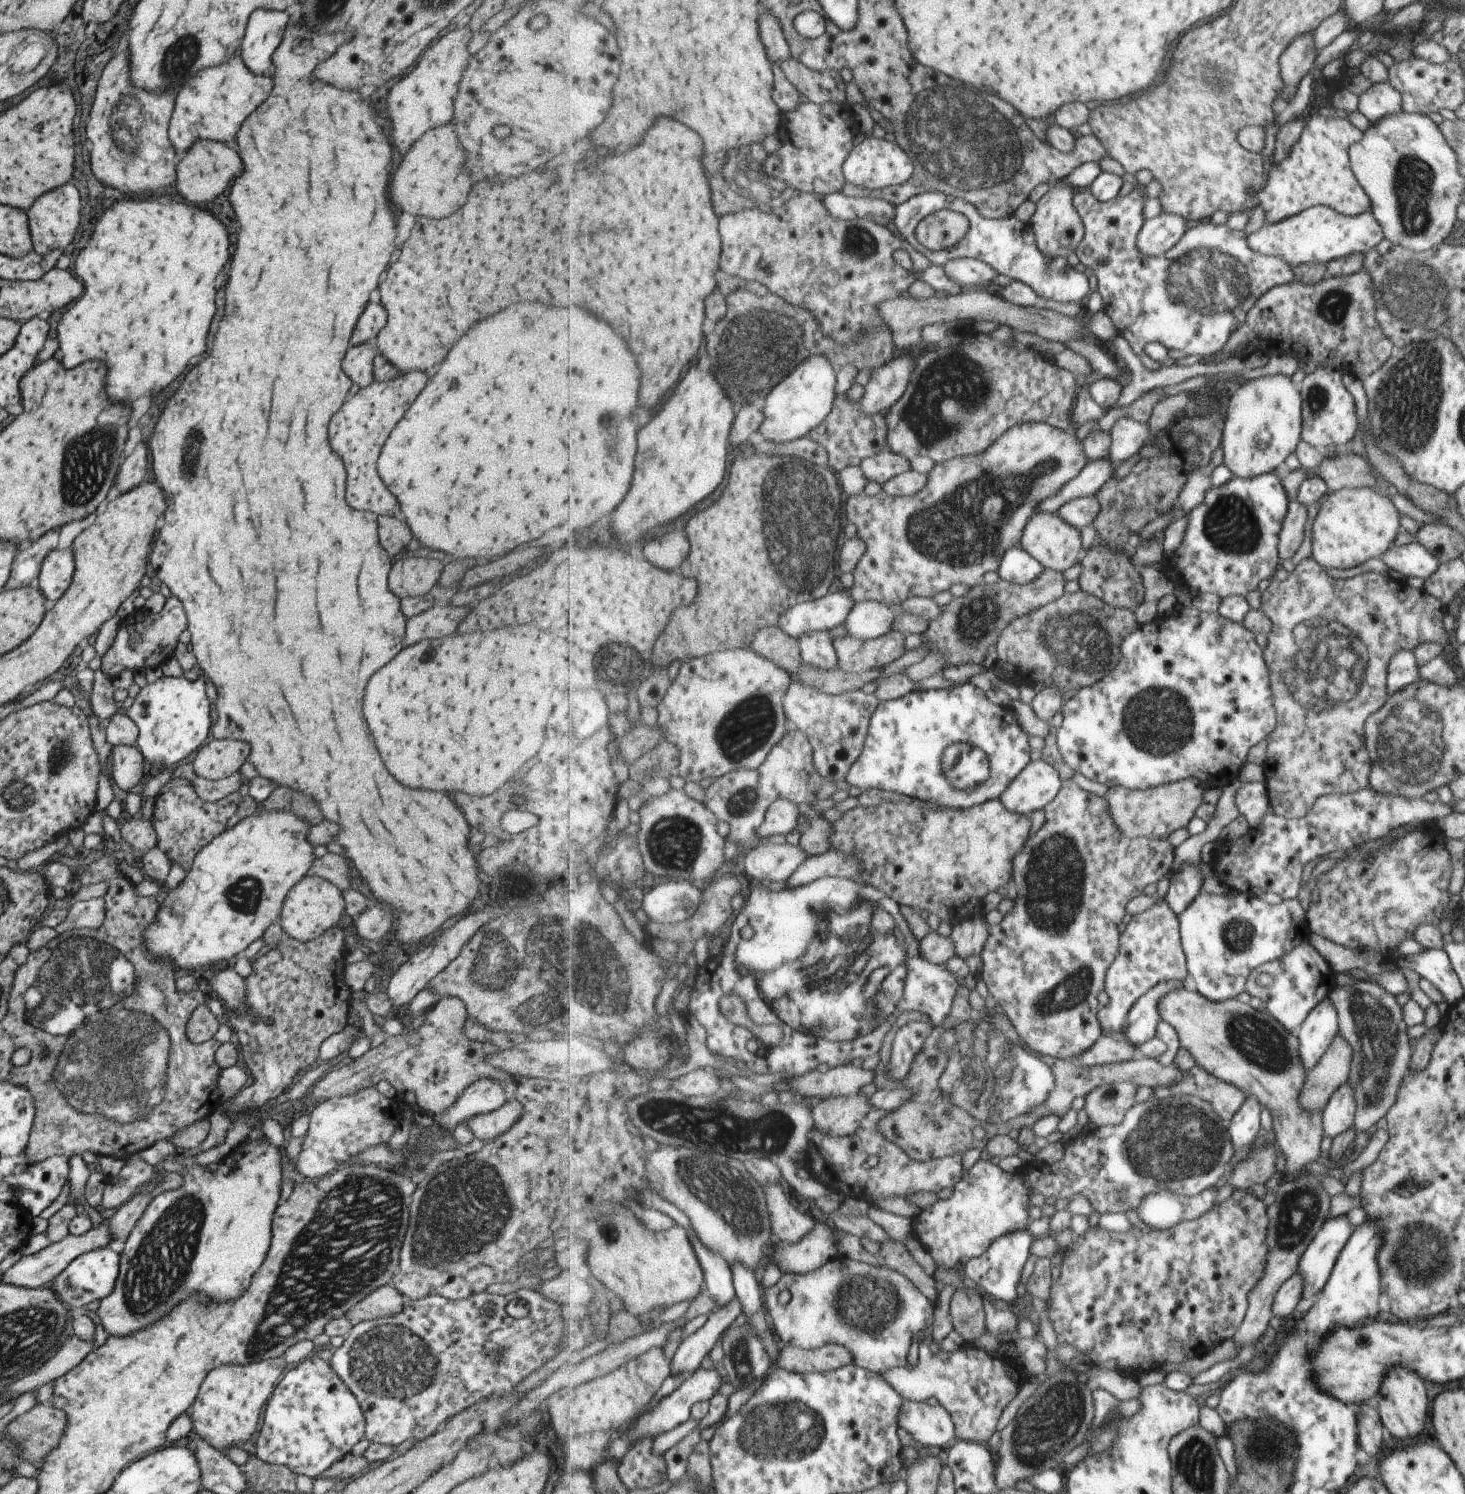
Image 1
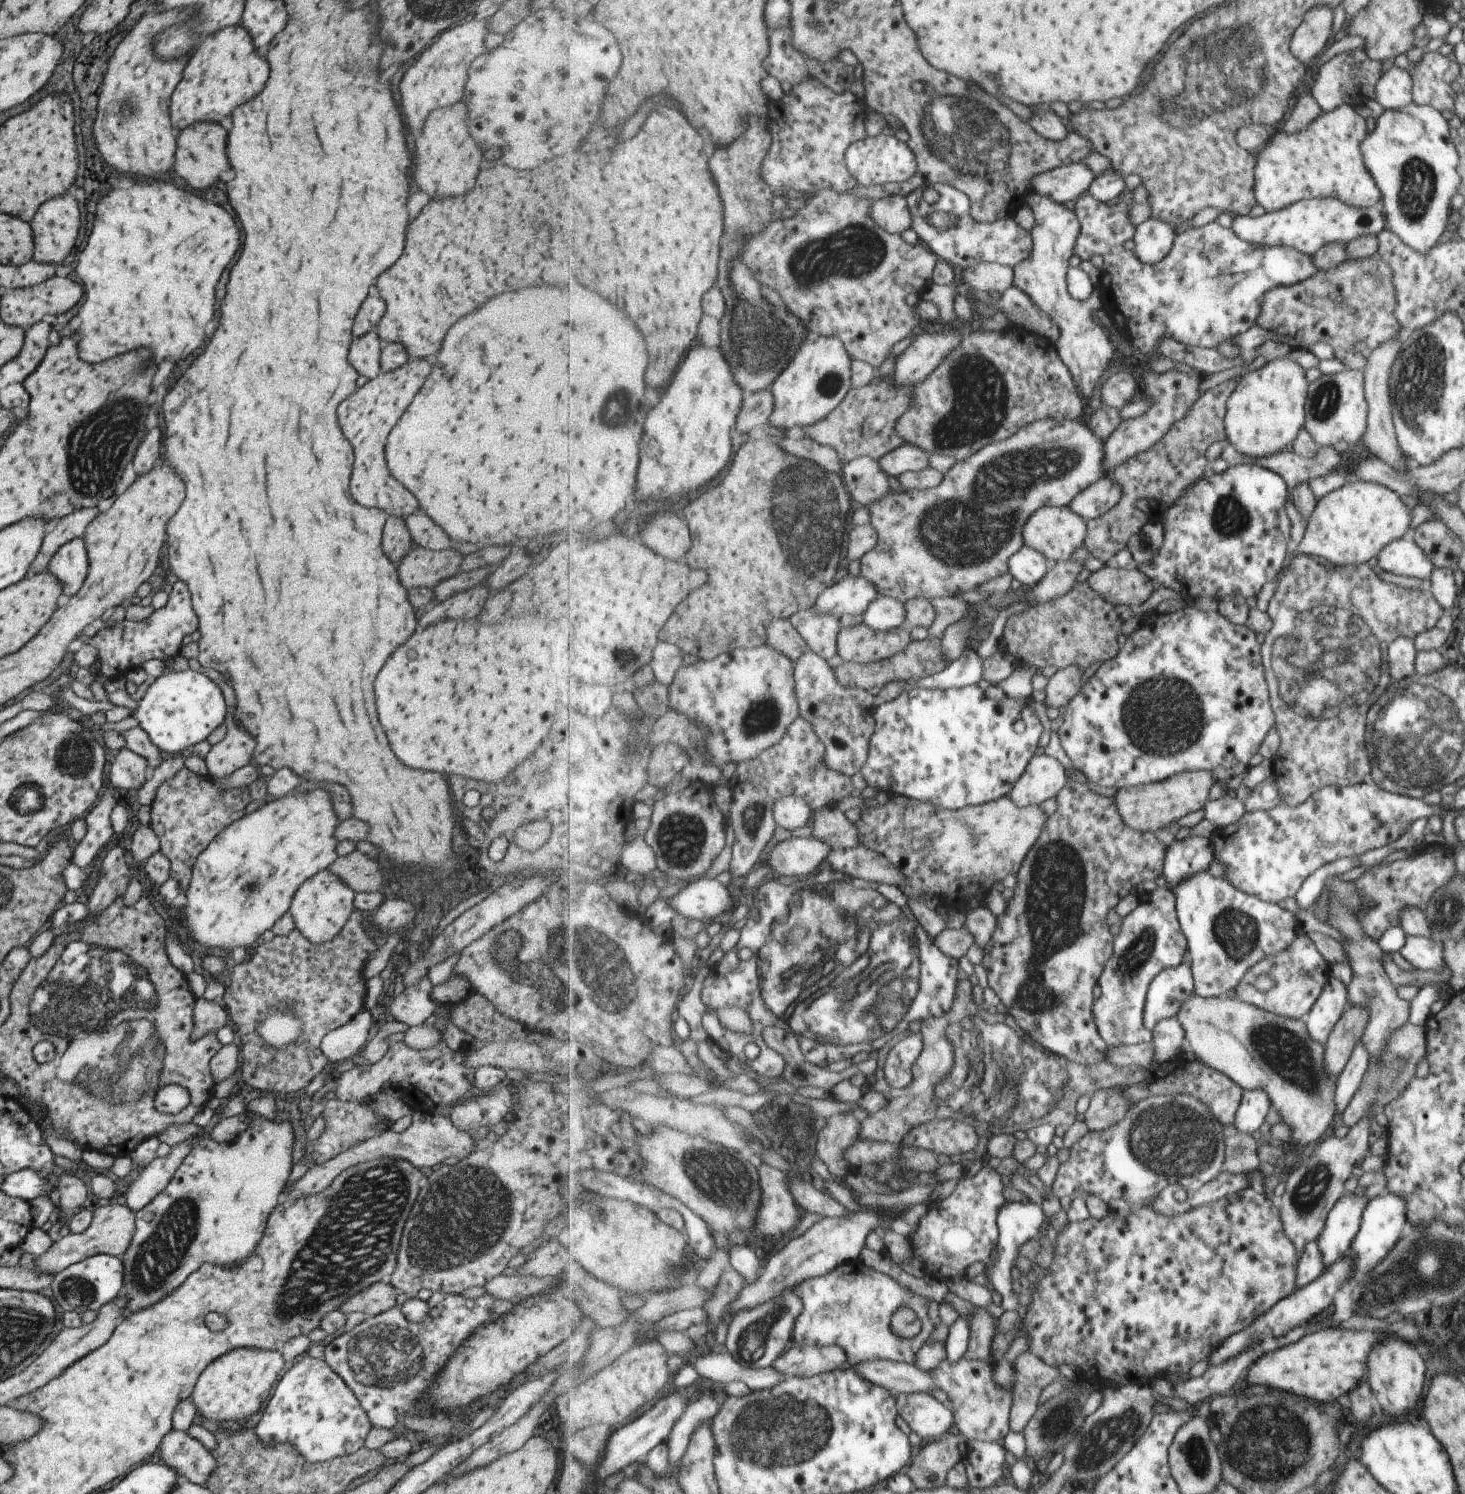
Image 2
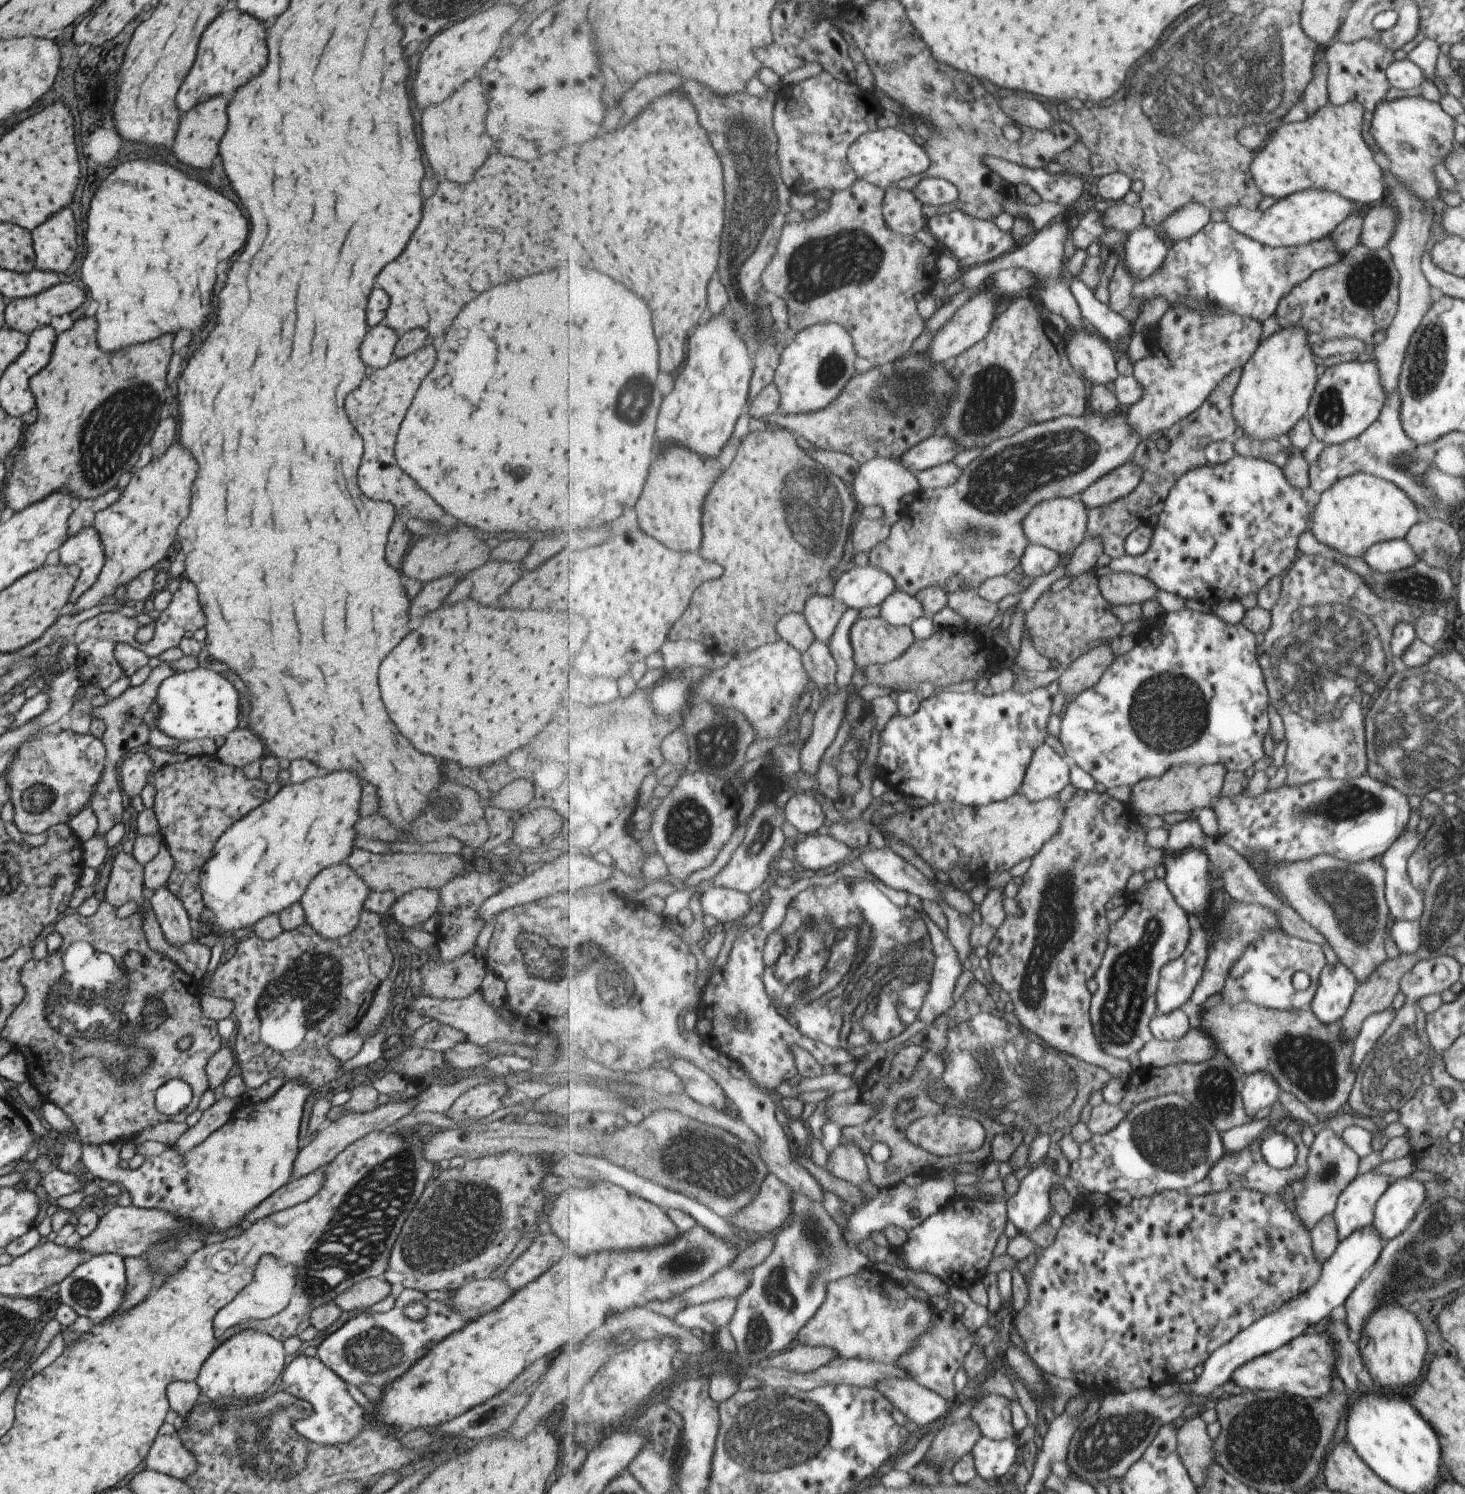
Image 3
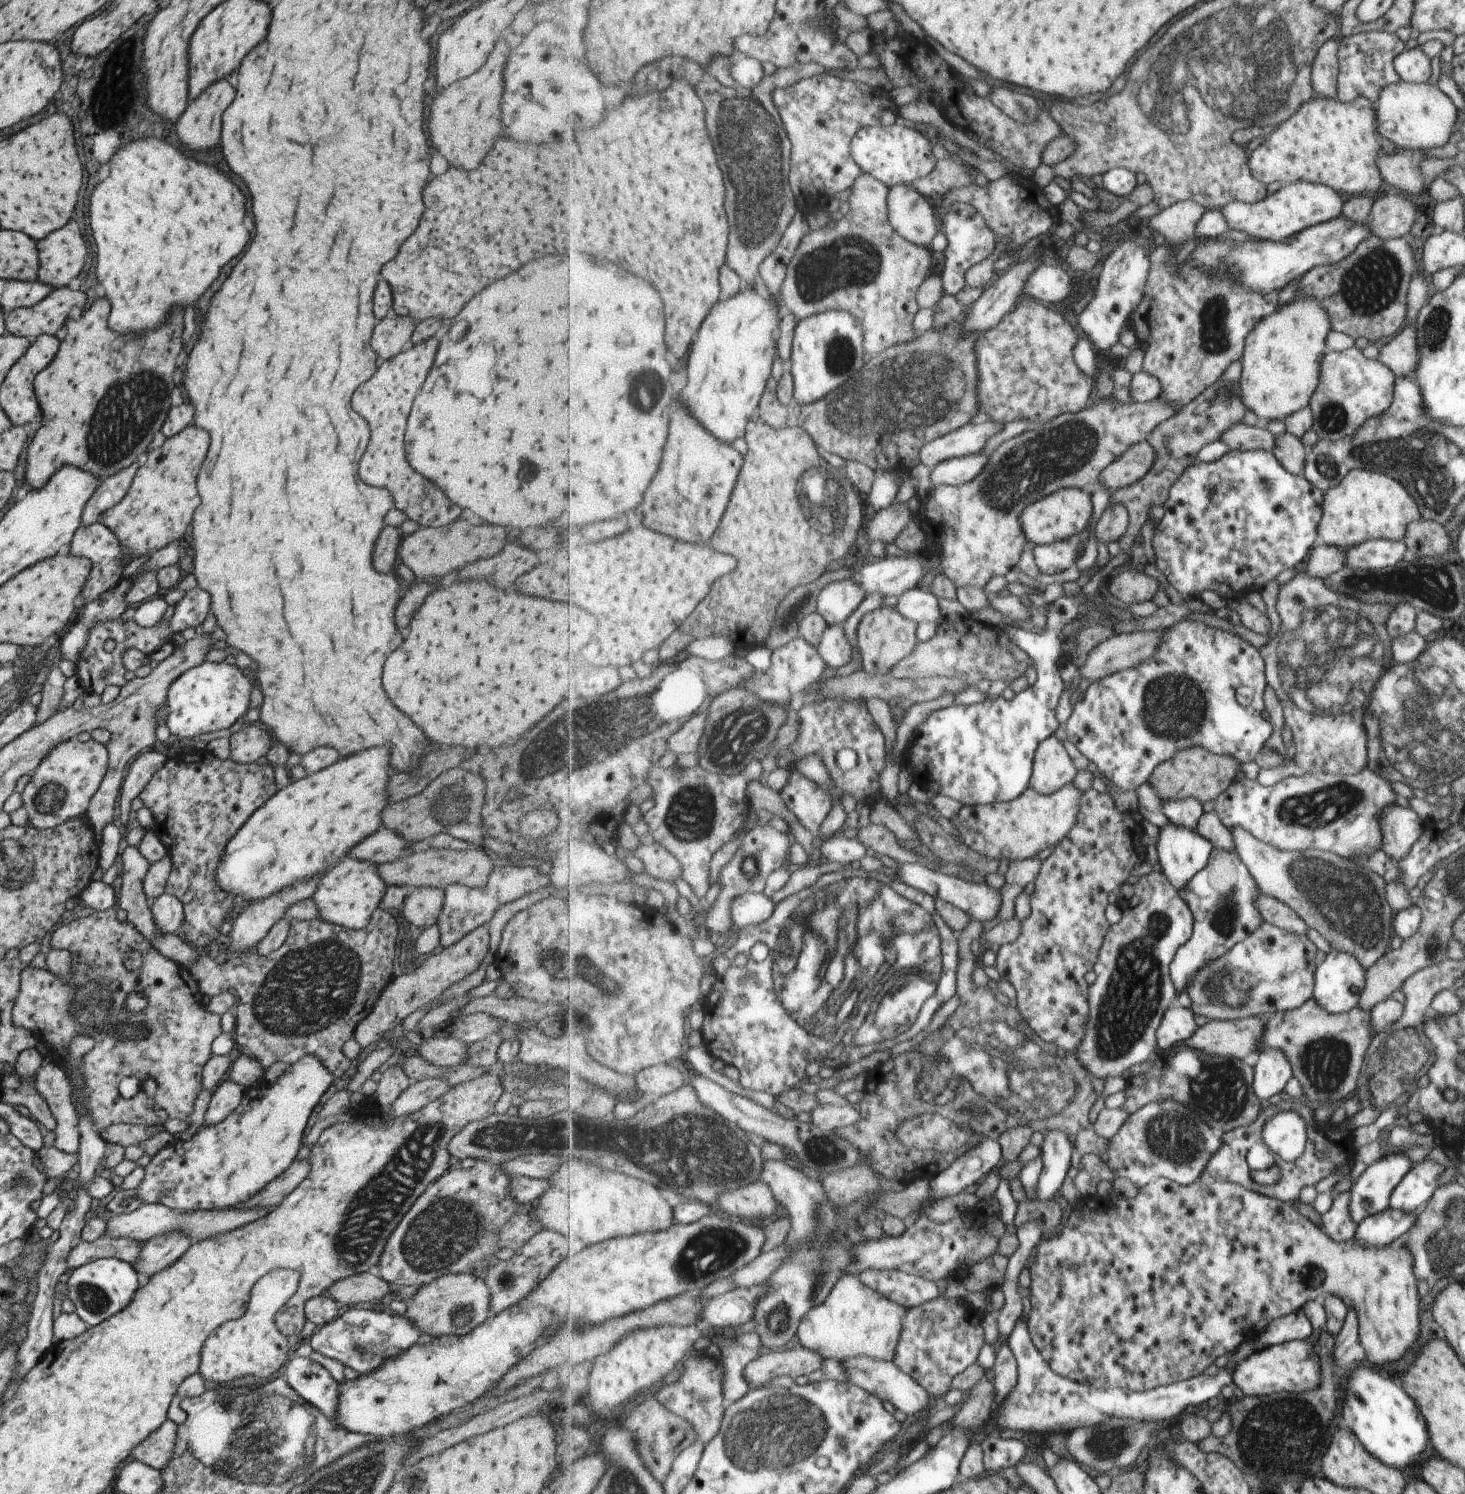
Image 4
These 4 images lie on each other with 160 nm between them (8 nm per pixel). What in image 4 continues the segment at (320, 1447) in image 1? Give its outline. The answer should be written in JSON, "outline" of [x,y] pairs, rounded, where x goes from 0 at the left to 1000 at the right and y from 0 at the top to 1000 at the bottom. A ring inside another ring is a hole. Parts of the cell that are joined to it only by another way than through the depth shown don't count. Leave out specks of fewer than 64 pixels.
{"outline":[[[199,906],[195,914],[193,921],[196,928],[219,948],[225,951],[229,949],[230,944],[231,926],[225,918],[211,909]]]}

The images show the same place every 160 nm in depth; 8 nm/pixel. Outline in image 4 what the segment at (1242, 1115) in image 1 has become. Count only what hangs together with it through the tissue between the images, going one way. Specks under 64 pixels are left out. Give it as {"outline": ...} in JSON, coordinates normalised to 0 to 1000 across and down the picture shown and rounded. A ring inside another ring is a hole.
{"outline":[[[863,702],[859,705],[857,711],[855,729],[859,736],[874,732],[877,726],[882,721],[881,714],[877,705],[872,702]]]}

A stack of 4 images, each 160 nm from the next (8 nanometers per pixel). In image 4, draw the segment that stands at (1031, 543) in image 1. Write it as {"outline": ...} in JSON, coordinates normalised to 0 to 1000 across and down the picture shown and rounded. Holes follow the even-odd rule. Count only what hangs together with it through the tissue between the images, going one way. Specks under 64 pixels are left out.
{"outline":[[[726,327],[717,332],[704,337],[697,345],[698,353],[702,362],[708,365],[717,365],[730,361],[741,355],[747,343],[745,332],[737,327]]]}

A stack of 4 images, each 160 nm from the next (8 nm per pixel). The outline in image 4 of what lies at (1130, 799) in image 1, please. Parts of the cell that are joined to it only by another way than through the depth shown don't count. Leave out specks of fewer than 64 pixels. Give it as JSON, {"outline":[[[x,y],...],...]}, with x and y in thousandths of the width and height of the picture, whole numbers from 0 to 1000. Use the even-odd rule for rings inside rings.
{"outline":[[[814,499],[814,501],[803,503],[802,507],[792,511],[787,517],[784,523],[793,537],[795,535],[817,534],[820,538],[823,539],[844,524],[844,519],[848,518],[847,514],[850,514],[850,511],[844,510],[843,507],[840,507],[838,505],[833,506],[825,503],[821,499]]]}

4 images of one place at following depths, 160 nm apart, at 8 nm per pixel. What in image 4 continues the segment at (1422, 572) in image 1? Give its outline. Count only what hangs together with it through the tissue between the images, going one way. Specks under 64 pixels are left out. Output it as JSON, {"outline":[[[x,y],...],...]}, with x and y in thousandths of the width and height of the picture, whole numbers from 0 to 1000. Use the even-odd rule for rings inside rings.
{"outline":[[[946,361],[933,361],[917,368],[918,380],[928,382],[941,382],[952,379],[954,376],[962,373],[958,361]]]}

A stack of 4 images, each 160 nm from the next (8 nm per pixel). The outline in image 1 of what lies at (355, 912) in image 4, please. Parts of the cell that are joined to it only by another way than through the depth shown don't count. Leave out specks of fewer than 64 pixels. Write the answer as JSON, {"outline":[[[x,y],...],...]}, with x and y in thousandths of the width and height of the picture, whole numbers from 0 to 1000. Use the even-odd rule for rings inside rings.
{"outline":[[[216,586],[208,587],[200,594],[197,594],[197,597],[195,597],[189,617],[193,626],[208,631],[229,620],[231,614],[235,612],[234,608],[235,605],[234,605],[233,597],[227,592]]]}

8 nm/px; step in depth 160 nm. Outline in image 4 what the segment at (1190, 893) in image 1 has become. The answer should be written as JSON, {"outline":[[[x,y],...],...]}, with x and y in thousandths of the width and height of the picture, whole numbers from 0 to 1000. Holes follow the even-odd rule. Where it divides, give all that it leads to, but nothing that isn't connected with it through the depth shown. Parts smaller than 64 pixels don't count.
{"outline":[[[817,534],[795,535],[793,537],[792,544],[801,552],[817,556],[817,553],[823,544],[823,539],[820,538]]]}

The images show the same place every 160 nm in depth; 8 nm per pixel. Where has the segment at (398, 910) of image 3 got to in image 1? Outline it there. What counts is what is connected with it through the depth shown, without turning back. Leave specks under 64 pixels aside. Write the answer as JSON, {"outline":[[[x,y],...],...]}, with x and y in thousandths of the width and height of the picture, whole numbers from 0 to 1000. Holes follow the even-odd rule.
{"outline":[[[252,602],[252,606],[249,610],[246,610],[245,614],[241,616],[241,621],[244,627],[249,629],[257,629],[261,631],[261,627],[267,622],[268,618],[268,613],[264,608],[259,606],[259,605],[253,605],[255,602]]]}

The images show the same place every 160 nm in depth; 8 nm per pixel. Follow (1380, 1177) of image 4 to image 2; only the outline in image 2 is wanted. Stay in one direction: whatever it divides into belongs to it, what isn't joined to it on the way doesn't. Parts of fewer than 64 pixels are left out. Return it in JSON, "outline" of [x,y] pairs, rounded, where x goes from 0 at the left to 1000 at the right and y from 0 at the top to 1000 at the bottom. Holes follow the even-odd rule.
{"outline":[[[917,799],[907,809],[898,830],[904,849],[920,839],[933,805],[930,799]]]}

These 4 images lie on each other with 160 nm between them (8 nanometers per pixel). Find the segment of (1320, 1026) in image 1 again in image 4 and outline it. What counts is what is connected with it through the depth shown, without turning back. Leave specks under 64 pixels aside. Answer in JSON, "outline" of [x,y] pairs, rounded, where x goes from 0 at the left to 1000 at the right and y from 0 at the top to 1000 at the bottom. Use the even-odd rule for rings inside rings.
{"outline":[[[908,635],[899,648],[899,667],[896,670],[907,678],[918,678],[926,673],[932,658],[931,649],[919,637]]]}

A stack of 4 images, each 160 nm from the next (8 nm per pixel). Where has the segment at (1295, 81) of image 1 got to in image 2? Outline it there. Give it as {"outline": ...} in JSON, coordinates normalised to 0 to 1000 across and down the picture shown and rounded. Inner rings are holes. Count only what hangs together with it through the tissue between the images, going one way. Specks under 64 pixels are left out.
{"outline":[[[898,3],[889,11],[887,17],[882,23],[881,35],[888,43],[902,35],[909,25],[909,8],[907,3]]]}

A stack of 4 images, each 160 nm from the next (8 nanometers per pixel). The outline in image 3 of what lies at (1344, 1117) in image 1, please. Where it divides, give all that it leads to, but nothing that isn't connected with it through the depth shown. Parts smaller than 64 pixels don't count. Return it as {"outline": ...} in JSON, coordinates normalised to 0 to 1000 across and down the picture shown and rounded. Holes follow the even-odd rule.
{"outline":[[[949,673],[947,674],[945,677],[934,679],[931,683],[928,691],[925,693],[923,704],[924,715],[928,715],[929,710],[934,709],[933,705],[936,704],[940,695],[945,691],[946,687],[952,682],[953,677]]]}

